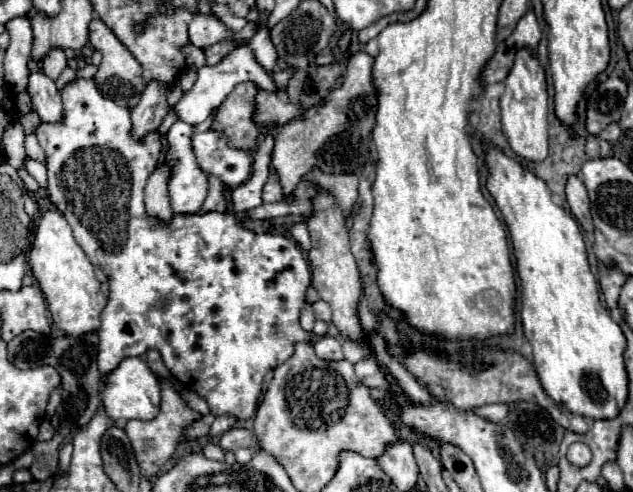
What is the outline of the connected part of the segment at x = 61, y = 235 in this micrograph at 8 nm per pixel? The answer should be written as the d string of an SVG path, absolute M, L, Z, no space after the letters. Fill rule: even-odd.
M46 211L40 217L36 237L28 253L28 263L46 297L54 323L66 335L82 335L100 327L100 313L106 307L106 297L100 289L100 281L94 277L94 265L74 241L72 227L58 211Z

